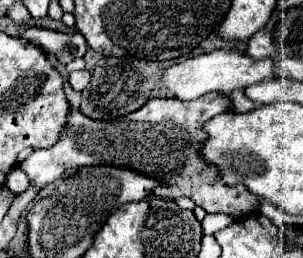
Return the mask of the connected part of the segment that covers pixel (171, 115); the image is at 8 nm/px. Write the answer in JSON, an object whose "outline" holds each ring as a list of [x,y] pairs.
{"outline":[[[211,92],[189,102],[179,98],[149,98],[139,110],[117,120],[93,120],[73,108],[63,138],[47,150],[35,150],[19,167],[27,172],[31,182],[45,188],[73,166],[125,166],[159,180],[161,186],[153,188],[153,196],[157,198],[187,196],[209,214],[223,212],[241,218],[259,210],[259,198],[243,184],[223,184],[219,180],[219,170],[201,156],[201,146],[207,142],[203,124],[213,116],[231,110],[231,106],[227,96]]]}

